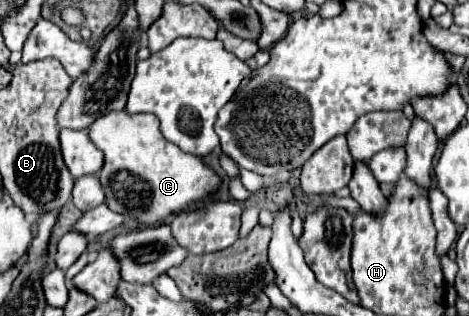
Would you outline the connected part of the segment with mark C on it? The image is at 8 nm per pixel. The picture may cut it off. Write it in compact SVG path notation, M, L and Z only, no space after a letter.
M109 111L89 127L89 139L105 155L99 179L107 207L141 223L161 221L191 201L203 201L221 181L199 157L163 141L157 117L151 113Z

